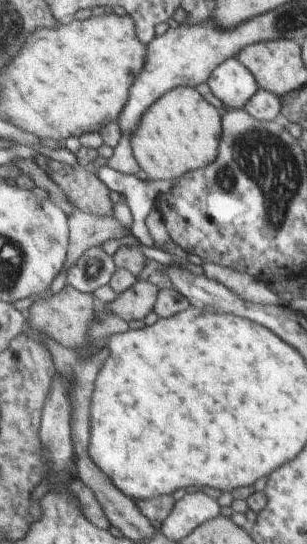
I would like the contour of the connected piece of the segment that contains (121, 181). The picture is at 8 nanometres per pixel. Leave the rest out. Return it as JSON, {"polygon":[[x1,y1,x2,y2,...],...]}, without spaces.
{"polygon":[[93,164,89,169,110,189,118,191,122,199,127,201,129,210,133,216,133,224,130,228,133,234,141,243,148,247,154,246,154,239,151,237,145,219,157,205,156,199,168,192,172,187,172,178,142,180,135,175,119,173,111,167,104,165,96,169]]}

